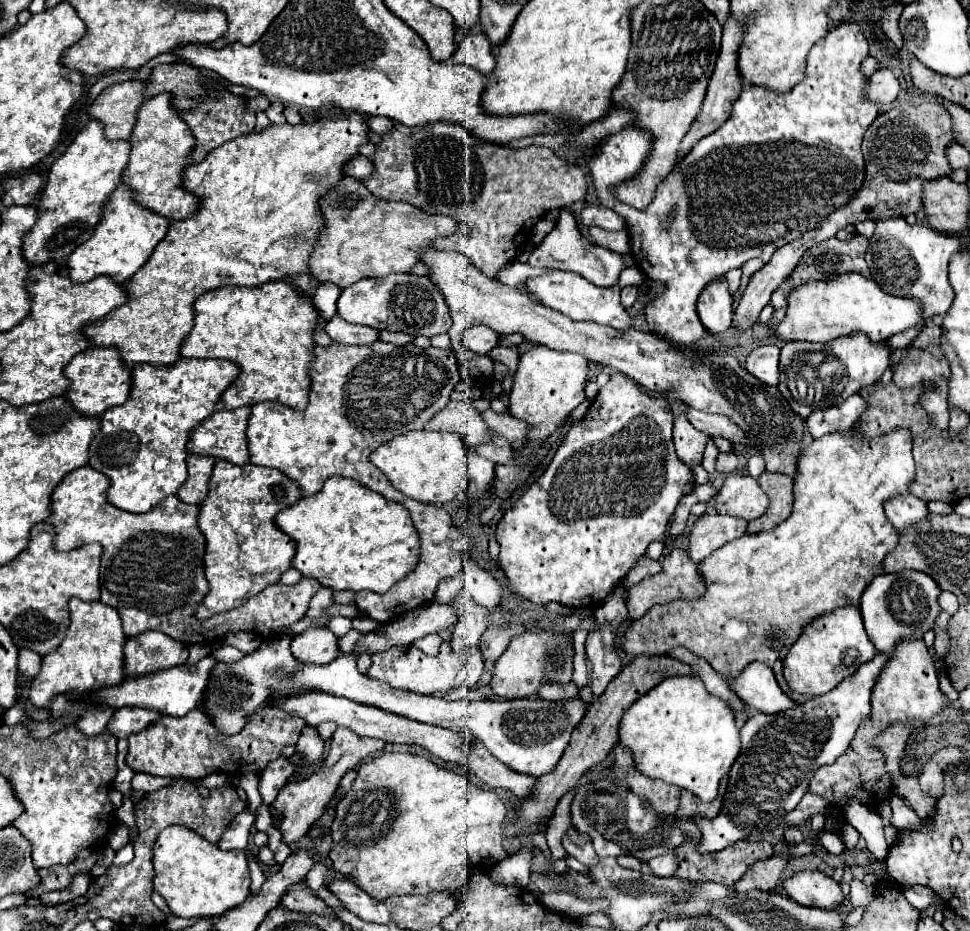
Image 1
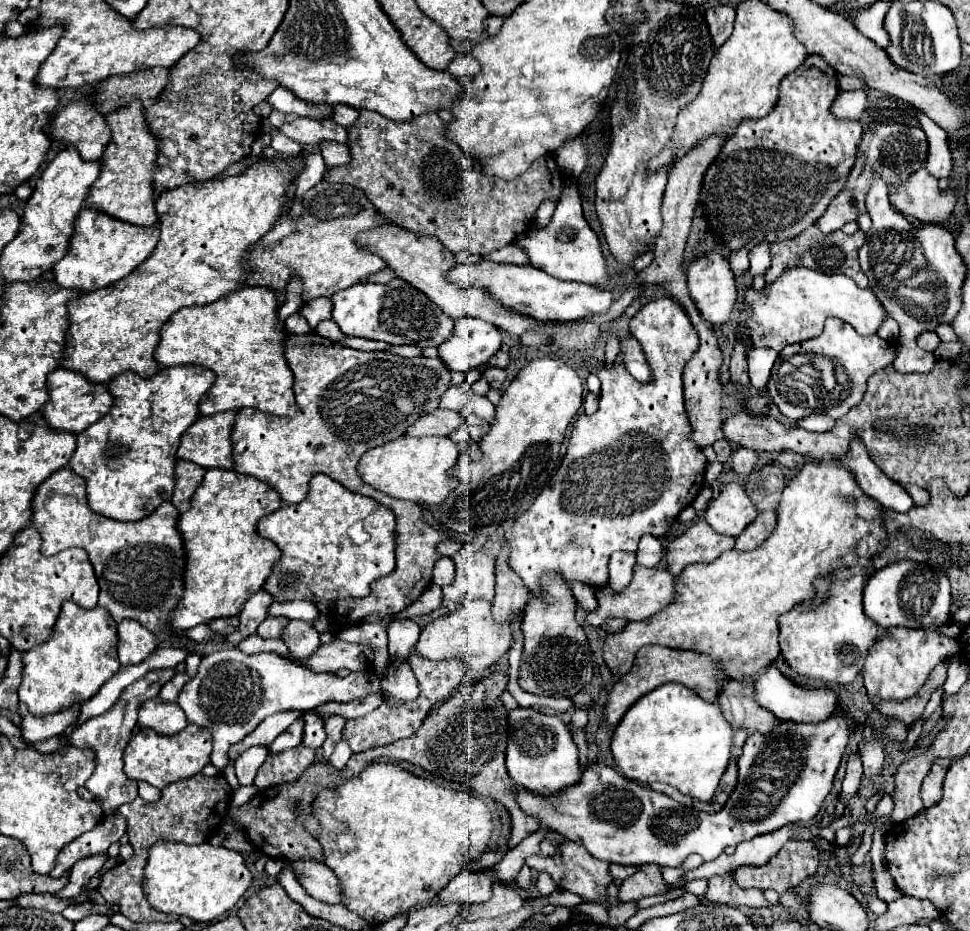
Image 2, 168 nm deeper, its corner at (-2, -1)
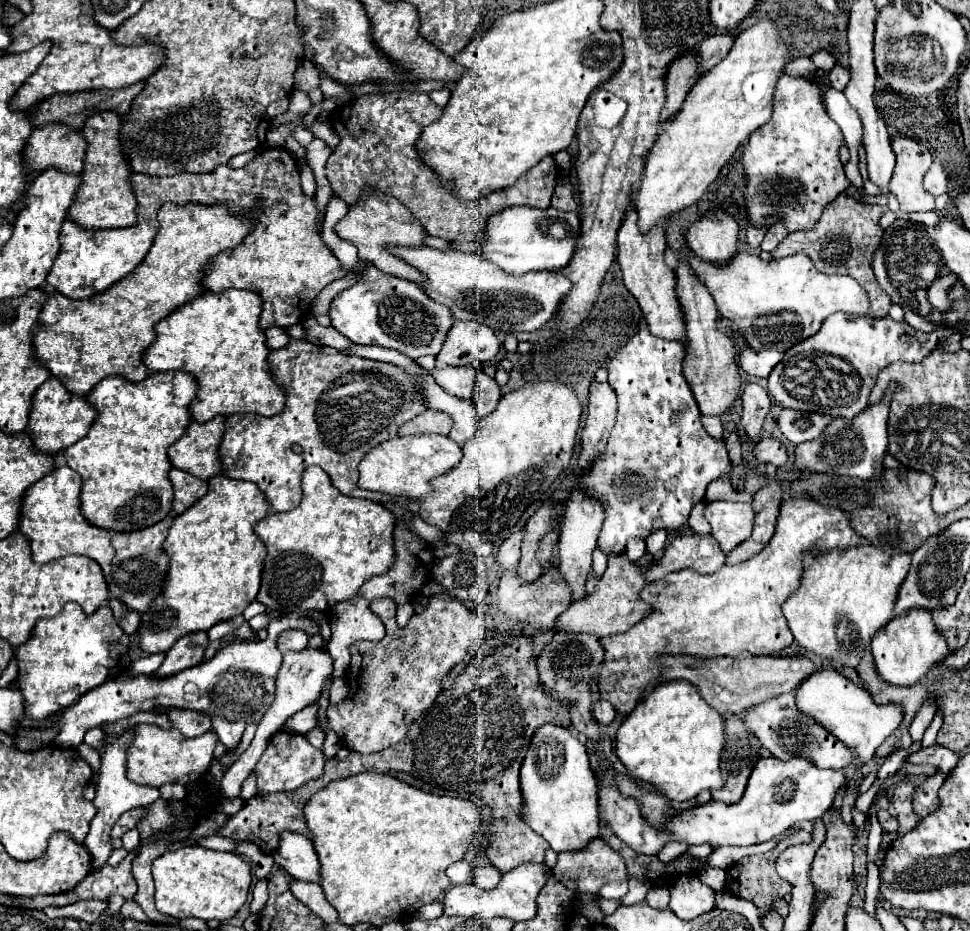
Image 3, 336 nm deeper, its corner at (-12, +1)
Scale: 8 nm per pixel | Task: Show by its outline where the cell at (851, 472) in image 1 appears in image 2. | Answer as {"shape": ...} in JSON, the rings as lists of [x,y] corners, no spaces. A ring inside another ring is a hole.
{"shape":[[[822,461],[822,463],[816,463],[816,465],[814,465],[814,463],[804,465],[802,471],[798,471],[798,475],[786,485],[786,489],[784,489],[784,493],[782,493],[782,497],[780,497],[780,501],[778,501],[778,507],[776,507],[776,511],[778,511],[778,523],[776,523],[776,529],[772,531],[772,535],[770,535],[760,547],[756,547],[756,549],[752,549],[752,551],[740,553],[740,551],[734,551],[734,549],[732,549],[732,551],[722,553],[722,557],[718,557],[718,559],[712,561],[712,563],[696,563],[696,565],[690,565],[688,569],[684,569],[682,575],[676,577],[676,583],[674,583],[674,585],[676,585],[676,587],[674,587],[674,589],[676,589],[676,595],[674,595],[674,601],[672,601],[666,609],[658,611],[656,615],[652,615],[652,617],[648,617],[648,619],[644,619],[644,621],[640,621],[640,623],[626,623],[626,627],[624,627],[622,631],[616,631],[614,635],[606,635],[606,637],[604,637],[604,661],[606,661],[606,665],[610,667],[610,671],[612,671],[614,675],[622,677],[622,675],[626,675],[626,673],[630,671],[632,661],[634,661],[634,657],[636,657],[636,653],[638,653],[640,647],[658,643],[658,645],[672,647],[672,649],[694,649],[694,651],[698,651],[698,653],[706,653],[706,655],[710,655],[710,657],[714,657],[714,659],[720,659],[720,661],[722,661],[722,667],[724,667],[726,671],[730,671],[728,675],[734,677],[734,679],[746,679],[746,677],[750,677],[750,675],[756,675],[756,673],[764,671],[764,669],[780,655],[780,645],[778,645],[778,615],[790,611],[794,605],[798,605],[798,603],[802,603],[802,601],[812,599],[812,597],[814,597],[814,585],[812,585],[812,581],[814,581],[816,577],[826,577],[826,575],[830,575],[832,571],[836,571],[836,569],[840,569],[840,567],[854,567],[854,565],[862,565],[862,567],[866,567],[868,571],[874,571],[874,567],[872,567],[872,557],[874,557],[878,551],[882,551],[882,549],[886,547],[886,531],[884,531],[884,527],[882,527],[880,509],[882,509],[880,503],[874,501],[874,499],[870,499],[868,495],[864,495],[864,491],[858,487],[858,483],[854,481],[854,477],[852,477],[852,473],[850,473],[848,469],[838,467],[834,461],[832,461],[832,463]],[[860,541],[864,541],[866,547],[868,547],[868,553],[862,555],[862,557],[856,555],[856,545],[858,545]]]}

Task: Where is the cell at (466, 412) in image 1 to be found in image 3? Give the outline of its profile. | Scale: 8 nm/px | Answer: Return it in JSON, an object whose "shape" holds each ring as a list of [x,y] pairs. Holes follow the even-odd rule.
{"shape":[[[426,409],[420,413],[420,417],[414,417],[412,421],[404,423],[400,429],[400,435],[420,435],[420,433],[438,433],[448,435],[452,431],[452,417],[448,413],[442,413],[438,409]]]}

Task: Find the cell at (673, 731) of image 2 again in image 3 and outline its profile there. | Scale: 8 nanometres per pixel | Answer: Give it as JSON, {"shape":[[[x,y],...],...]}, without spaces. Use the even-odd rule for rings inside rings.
{"shape":[[[670,681],[656,685],[650,695],[646,695],[636,709],[622,721],[616,731],[616,755],[626,765],[626,769],[644,779],[654,783],[664,795],[674,801],[688,801],[694,799],[704,789],[720,789],[724,779],[720,775],[720,753],[726,741],[726,719],[714,707],[710,707],[700,691],[688,681]]]}

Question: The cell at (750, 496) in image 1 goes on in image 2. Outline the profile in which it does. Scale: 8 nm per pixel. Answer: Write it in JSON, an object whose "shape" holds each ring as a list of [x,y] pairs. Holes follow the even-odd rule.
{"shape":[[[730,483],[710,501],[704,511],[704,521],[720,535],[738,537],[756,519],[756,515],[756,507],[746,491],[740,485]]]}

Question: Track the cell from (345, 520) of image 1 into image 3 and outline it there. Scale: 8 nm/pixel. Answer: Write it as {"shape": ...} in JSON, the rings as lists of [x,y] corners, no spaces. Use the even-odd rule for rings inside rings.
{"shape":[[[316,465],[308,467],[302,475],[302,491],[304,491],[304,497],[302,497],[302,503],[292,509],[292,511],[286,511],[286,513],[272,513],[268,517],[264,517],[256,527],[256,535],[264,541],[266,549],[268,549],[268,557],[266,557],[266,563],[264,563],[264,573],[262,573],[262,587],[260,587],[260,593],[258,593],[258,601],[264,603],[268,609],[276,609],[276,611],[282,611],[282,613],[300,613],[304,615],[306,611],[310,609],[322,609],[322,611],[330,611],[336,603],[342,603],[342,601],[350,601],[352,597],[356,597],[356,593],[360,591],[360,587],[370,579],[370,577],[376,577],[376,575],[382,575],[390,569],[390,565],[394,563],[394,539],[392,539],[392,531],[394,531],[394,525],[396,525],[396,515],[392,511],[388,511],[382,503],[376,503],[376,501],[370,501],[370,499],[354,499],[354,497],[348,497],[344,493],[340,493],[332,483],[330,483],[330,477]]]}

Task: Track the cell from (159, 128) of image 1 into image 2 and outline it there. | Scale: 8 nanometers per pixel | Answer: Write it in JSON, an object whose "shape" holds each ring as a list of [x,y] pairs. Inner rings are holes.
{"shape":[[[130,99],[130,103],[110,113],[106,117],[106,123],[110,125],[110,143],[106,145],[106,151],[100,157],[102,169],[98,179],[94,181],[94,187],[90,187],[86,205],[124,223],[142,227],[156,225],[158,215],[154,211],[156,195],[152,191],[152,175],[154,175],[158,139],[150,135],[146,127],[142,101]]]}

